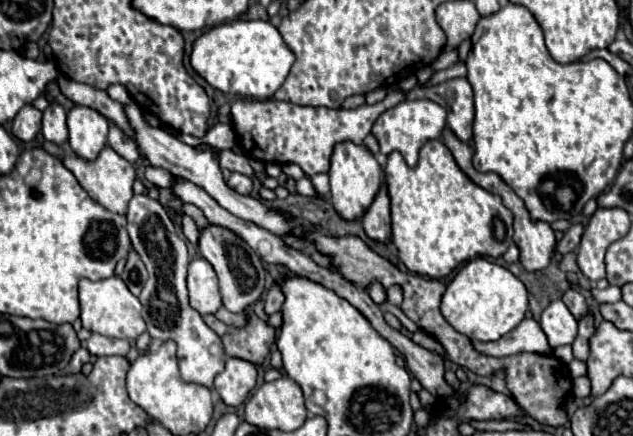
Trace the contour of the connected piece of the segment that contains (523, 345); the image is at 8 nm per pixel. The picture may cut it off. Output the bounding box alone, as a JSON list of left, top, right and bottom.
[471,319,551,357]

